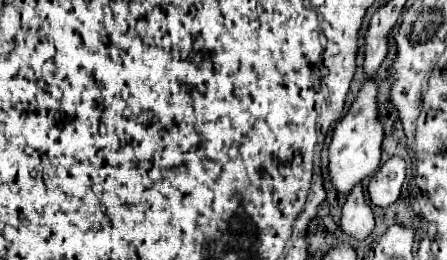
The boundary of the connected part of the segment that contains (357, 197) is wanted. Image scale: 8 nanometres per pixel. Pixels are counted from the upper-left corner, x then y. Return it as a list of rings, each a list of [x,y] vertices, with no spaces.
[[[362,182],[352,188],[346,204],[342,206],[342,232],[354,242],[362,242],[374,228],[374,214]]]

